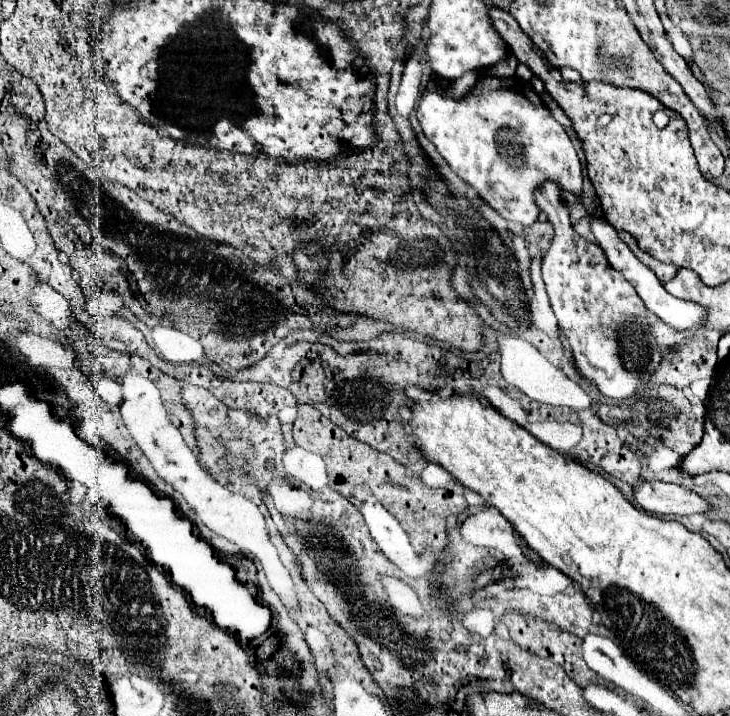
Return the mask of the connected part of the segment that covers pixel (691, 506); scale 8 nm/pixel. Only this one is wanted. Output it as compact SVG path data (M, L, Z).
M639 482L633 488L635 502L655 514L701 514L709 508L709 504L695 494L693 490L677 484L665 484L665 482Z

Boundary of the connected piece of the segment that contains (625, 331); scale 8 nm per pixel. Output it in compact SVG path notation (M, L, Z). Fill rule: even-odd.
M547 180L533 194L539 210L543 210L547 214L547 220L555 228L553 244L543 254L543 260L541 260L543 282L547 286L551 310L557 318L557 324L559 324L563 336L569 342L575 366L581 372L581 376L587 382L595 384L605 398L615 400L615 402L627 402L627 400L635 398L639 394L639 390L643 386L647 386L645 380L655 374L657 366L661 364L661 348L657 346L653 334L649 332L647 308L645 308L643 300L637 296L635 288L617 270L611 268L611 264L607 262L599 244L587 242L585 238L575 234L575 230L571 228L571 214L561 198L561 192L563 190L555 180Z

